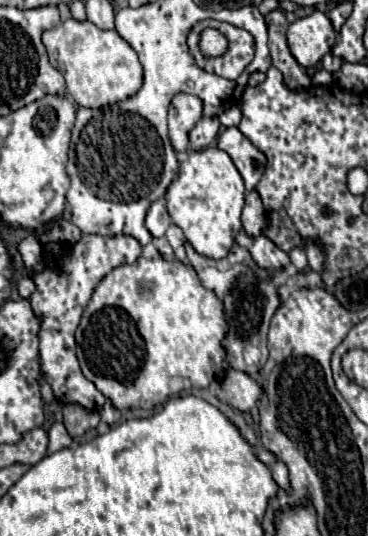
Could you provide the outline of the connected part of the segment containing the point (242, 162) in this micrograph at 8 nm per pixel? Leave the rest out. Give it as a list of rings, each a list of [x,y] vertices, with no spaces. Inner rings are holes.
[[[234,126],[226,128],[218,136],[216,146],[232,158],[234,166],[238,168],[238,172],[246,184],[246,192],[252,192],[264,174],[266,156]]]

